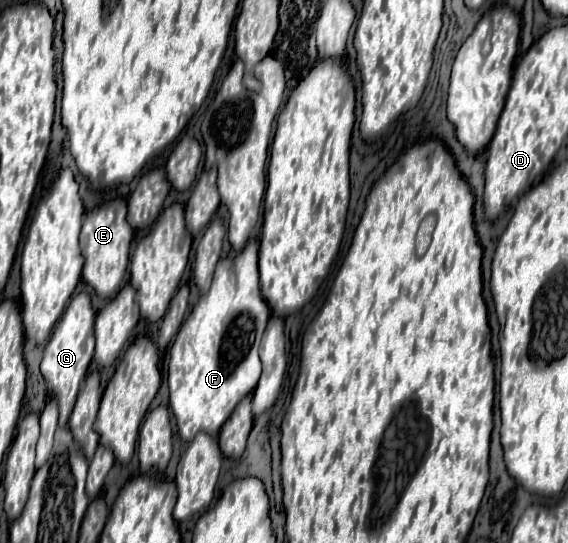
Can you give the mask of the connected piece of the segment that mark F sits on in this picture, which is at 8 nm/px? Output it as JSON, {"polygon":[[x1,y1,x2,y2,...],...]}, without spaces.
{"polygon":[[250,239,244,251,236,259,222,257,218,261,210,291,200,297,200,301,196,303,190,317,180,327,170,347,170,371,168,371,170,411,176,417,178,431,184,441,192,441,198,433,208,433,216,437,222,423,226,421,226,417,230,417,238,401,242,401,246,393,254,391,254,385,258,385,258,377,262,373,258,349,268,319,270,319,270,309,262,299,260,279,258,279,258,241]]}

